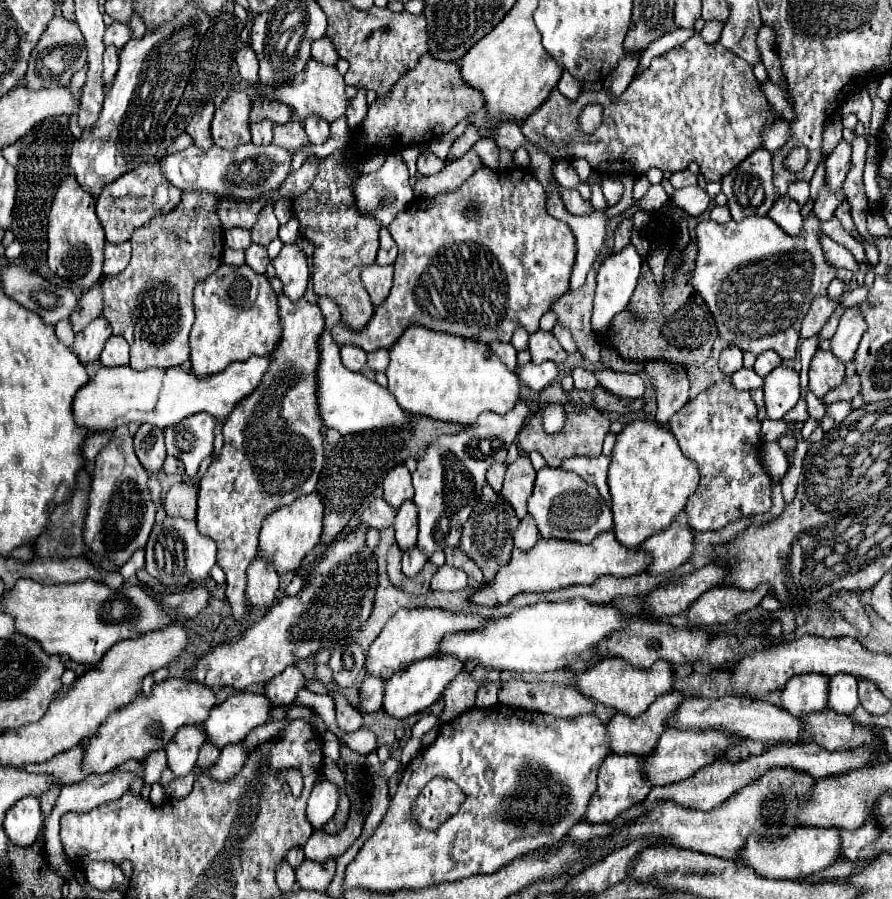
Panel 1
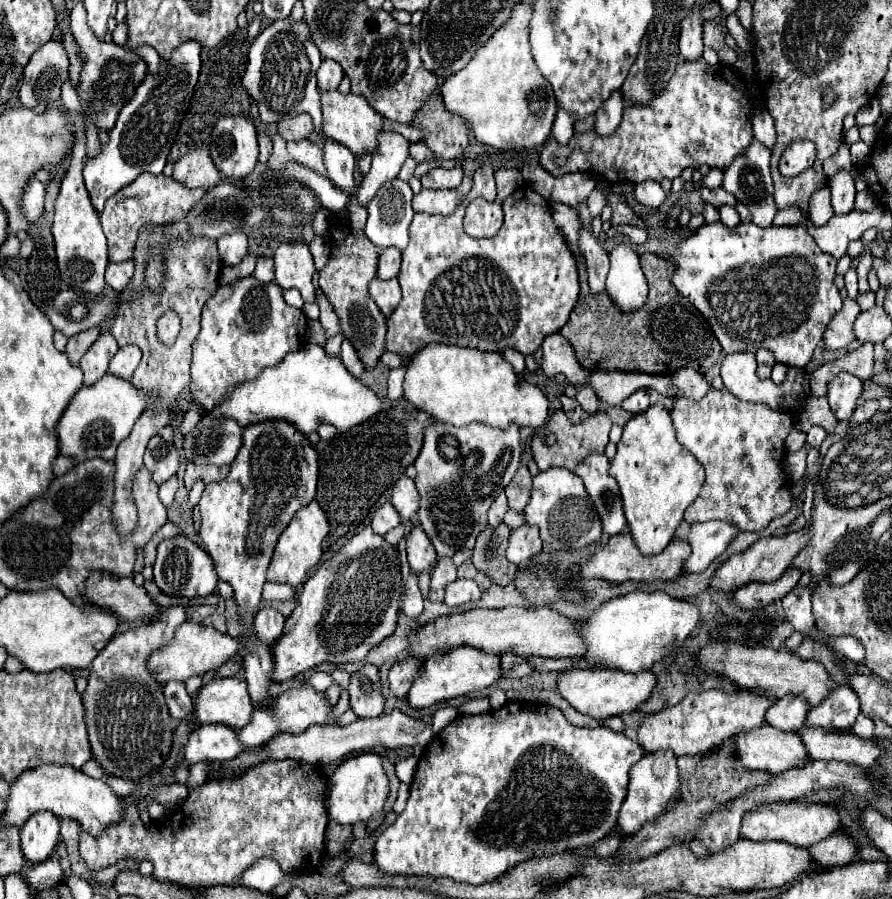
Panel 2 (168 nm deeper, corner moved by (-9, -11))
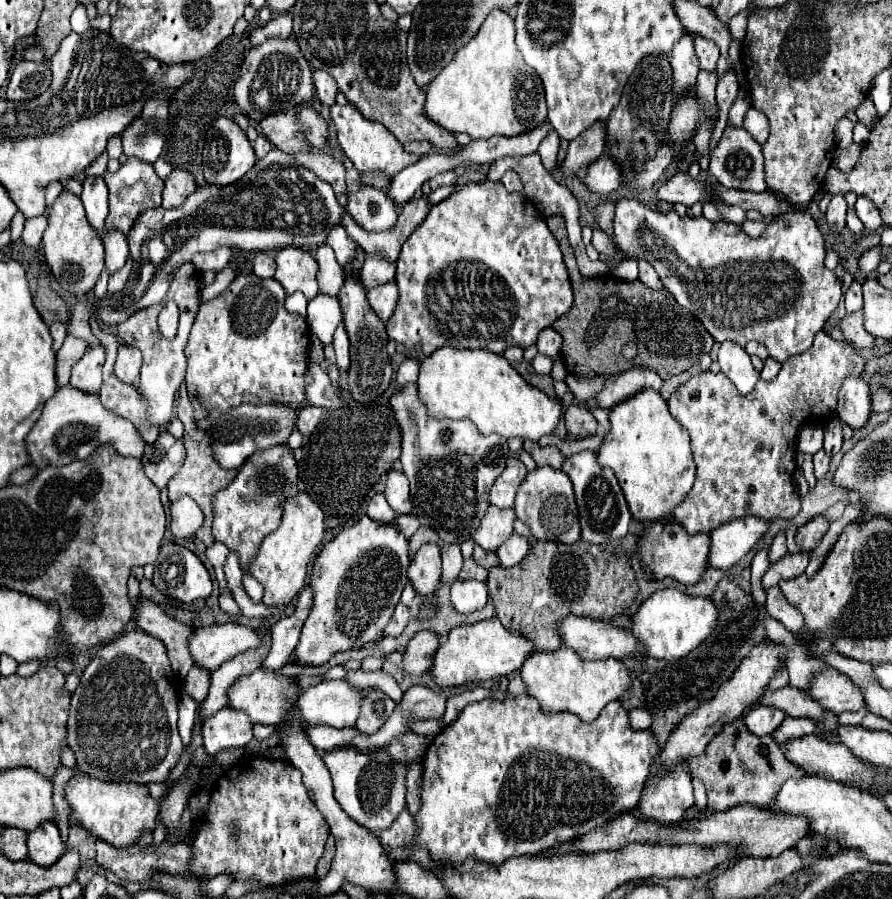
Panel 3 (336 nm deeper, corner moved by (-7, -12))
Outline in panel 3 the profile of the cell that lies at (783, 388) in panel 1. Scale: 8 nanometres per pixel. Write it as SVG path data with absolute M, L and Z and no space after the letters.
M724 342L720 346L718 364L720 364L720 372L726 374L726 378L738 388L742 396L750 394L756 382L760 380L760 374L754 370L746 350L734 342Z

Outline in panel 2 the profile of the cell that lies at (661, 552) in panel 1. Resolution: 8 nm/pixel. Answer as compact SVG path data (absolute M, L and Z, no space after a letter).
M708 521L708 523L696 523L690 527L690 533L684 541L692 545L692 553L686 559L686 573L702 573L708 569L708 565L720 557L732 539L740 531L724 521Z

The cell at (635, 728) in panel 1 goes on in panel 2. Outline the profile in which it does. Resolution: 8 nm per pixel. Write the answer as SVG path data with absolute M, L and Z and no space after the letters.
M710 689L704 693L686 695L674 707L668 707L664 711L658 711L646 717L642 727L638 729L638 741L646 749L646 753L660 751L660 749L672 749L676 757L698 755L698 753L708 751L710 747L720 745L724 739L738 735L740 731L746 733L746 731L752 731L764 725L764 713L774 703L776 699L758 695L754 691L724 693L718 689Z

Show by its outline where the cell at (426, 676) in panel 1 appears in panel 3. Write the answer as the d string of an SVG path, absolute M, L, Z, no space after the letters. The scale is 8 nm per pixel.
M496 618L482 620L476 624L452 628L448 636L440 640L440 646L432 660L430 674L438 684L438 688L456 688L468 682L498 680L502 676L510 676L512 672L516 672L524 664L526 656L530 656L532 652L534 652L534 646L526 638L506 630L500 624L500 620Z

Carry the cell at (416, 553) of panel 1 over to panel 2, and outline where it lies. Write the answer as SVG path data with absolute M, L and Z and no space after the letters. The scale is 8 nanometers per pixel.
M414 573L408 577L408 581L404 585L404 597L400 599L400 607L404 609L404 615L410 619L416 619L424 609L424 599L420 595L418 581L416 581Z

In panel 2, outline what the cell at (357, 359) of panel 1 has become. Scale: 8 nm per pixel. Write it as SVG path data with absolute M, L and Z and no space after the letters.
M348 339L342 341L340 359L342 359L344 367L346 367L354 377L360 377L360 375L364 373L364 365L362 365L362 361L358 359L358 355L356 355L356 351L354 351L354 347L352 347L352 343L350 343Z

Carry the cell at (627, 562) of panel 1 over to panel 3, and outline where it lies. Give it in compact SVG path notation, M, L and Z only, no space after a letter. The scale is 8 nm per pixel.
M666 522L666 524L652 524L648 526L642 536L636 542L636 556L644 568L644 572L652 580L664 580L674 578L682 584L696 584L704 570L706 570L706 556L710 548L708 534L686 534L684 528L678 522Z

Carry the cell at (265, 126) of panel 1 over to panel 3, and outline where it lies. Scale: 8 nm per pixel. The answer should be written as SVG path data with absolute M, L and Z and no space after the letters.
M260 134L260 136L256 138L256 142L254 142L254 152L256 152L256 158L258 158L258 160L262 160L262 158L264 158L270 150L272 150L270 140L266 140L266 136L262 136L262 134Z

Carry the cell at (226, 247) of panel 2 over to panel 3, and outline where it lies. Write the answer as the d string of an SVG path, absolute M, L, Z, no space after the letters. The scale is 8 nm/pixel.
M222 246L222 248L216 248L212 252L202 252L202 254L196 254L192 258L194 266L198 270L212 270L212 272L218 272L222 270L224 266L228 266L232 262L232 248L230 246Z

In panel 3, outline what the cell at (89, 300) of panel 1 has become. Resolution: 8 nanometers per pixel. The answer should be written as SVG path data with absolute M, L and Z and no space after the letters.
M66 336L62 348L56 352L58 364L56 364L56 378L58 378L58 386L66 386L70 380L70 370L72 366L80 360L80 356L86 352L88 344L82 338L76 336Z

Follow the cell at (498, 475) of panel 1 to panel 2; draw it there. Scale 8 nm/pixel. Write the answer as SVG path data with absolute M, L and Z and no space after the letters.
M502 491L502 493L492 501L490 511L488 511L488 523L490 523L492 529L496 529L496 527L502 523L506 511L508 511L508 501L506 501L506 495L504 495L504 491Z

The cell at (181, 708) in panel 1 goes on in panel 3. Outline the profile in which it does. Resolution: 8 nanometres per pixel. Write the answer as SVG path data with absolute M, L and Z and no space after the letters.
M260 668L248 676L242 676L238 678L230 688L228 688L228 708L234 708L234 710L242 710L248 714L248 718L252 720L252 724L280 724L286 716L286 708L288 708L288 702L296 702L298 698L298 692L300 688L296 686L296 680L294 678L286 678L286 676L280 676L272 670L266 670L266 668Z

